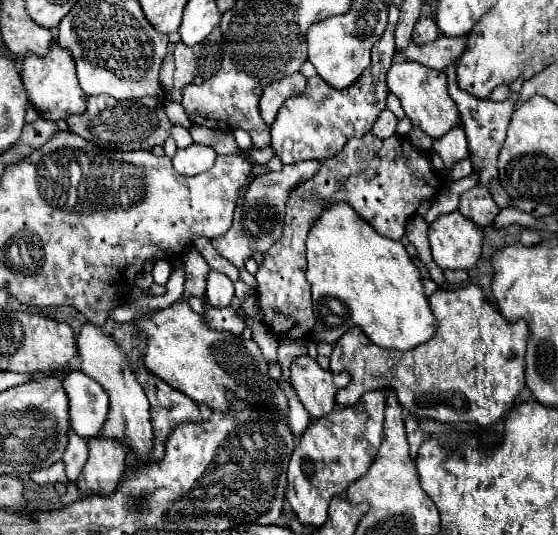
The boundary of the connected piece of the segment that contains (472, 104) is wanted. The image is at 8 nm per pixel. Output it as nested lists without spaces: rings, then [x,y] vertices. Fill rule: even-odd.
[[[454,63],[448,67],[448,91],[450,91],[452,99],[456,101],[456,105],[460,109],[460,115],[462,115],[462,123],[464,123],[464,131],[466,131],[466,139],[468,139],[468,149],[470,149],[470,159],[472,159],[472,169],[474,169],[474,173],[478,173],[478,183],[484,185],[486,189],[490,189],[490,181],[498,177],[496,159],[498,159],[498,153],[504,145],[506,129],[508,129],[510,117],[514,113],[519,94],[513,94],[502,103],[472,97],[466,91],[458,89],[458,85],[456,85],[456,65]]]

